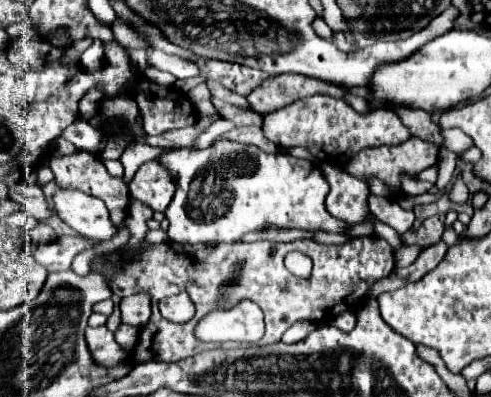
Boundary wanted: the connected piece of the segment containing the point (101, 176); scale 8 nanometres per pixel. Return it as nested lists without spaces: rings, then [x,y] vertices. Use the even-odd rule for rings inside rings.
[[[76,151],[72,155],[66,157],[52,157],[50,159],[50,169],[54,171],[56,183],[63,187],[76,188],[84,193],[92,195],[93,197],[100,198],[106,203],[112,221],[116,221],[116,225],[120,225],[126,219],[126,211],[128,211],[128,187],[124,183],[124,179],[112,177],[106,167],[102,165],[102,161],[94,155],[94,153],[84,153],[84,151]],[[66,181],[66,183],[64,183]],[[72,181],[72,183],[70,183]]]

